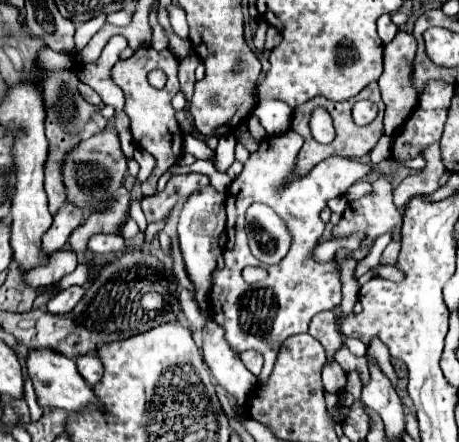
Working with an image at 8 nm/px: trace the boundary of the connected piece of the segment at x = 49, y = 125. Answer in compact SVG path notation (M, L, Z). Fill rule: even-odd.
M73 69L63 71L63 73L49 73L43 85L43 99L45 99L45 109L47 109L47 119L45 119L45 131L49 139L49 159L45 163L45 191L48 195L48 209L51 215L55 215L61 205L65 203L65 185L61 181L61 163L65 159L65 153L75 147L81 139L77 137L85 125L91 123L91 115L95 113L95 107L89 105L79 93L77 93L77 73Z

